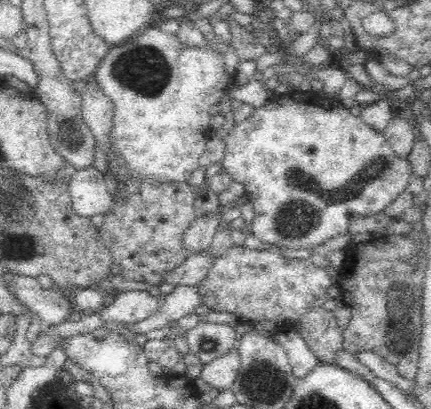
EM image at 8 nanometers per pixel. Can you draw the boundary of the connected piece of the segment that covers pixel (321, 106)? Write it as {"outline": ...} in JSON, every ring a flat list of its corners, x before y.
{"outline":[[291,90,290,92,274,95,265,104,254,108,253,114,245,120,234,123,232,129,225,135,225,155,220,169,231,176,232,181,239,182,245,189,245,197,253,205,255,216,251,222,251,233,265,244,269,244,272,250,283,252,280,249,304,249,311,251,312,247,324,245,329,239,343,235,350,225,351,216,372,217,373,214,385,212,385,208,407,190,411,182,413,171,408,159,401,159,393,153,393,149,382,132,376,131,373,127,367,126,360,116,353,115,349,109,341,108,335,100,324,98,318,93,311,91]]}

